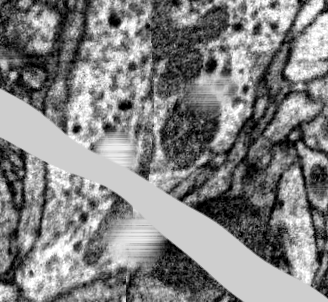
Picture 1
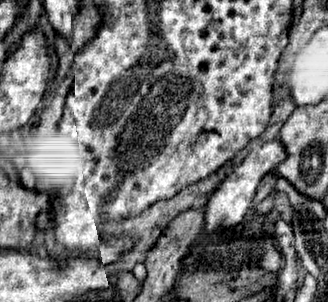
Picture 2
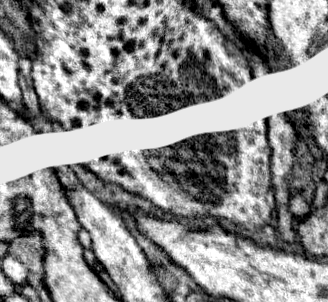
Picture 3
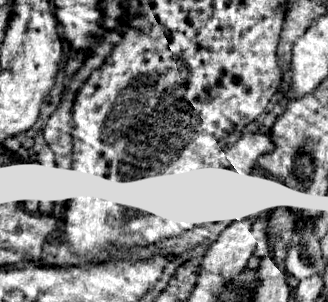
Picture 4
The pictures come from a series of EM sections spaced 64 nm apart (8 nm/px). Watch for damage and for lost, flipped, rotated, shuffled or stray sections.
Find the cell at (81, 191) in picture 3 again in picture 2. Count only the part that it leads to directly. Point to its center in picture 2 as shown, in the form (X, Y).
(229, 205)

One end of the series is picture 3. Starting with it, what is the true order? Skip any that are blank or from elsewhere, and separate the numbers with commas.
3, 4, 2, 1

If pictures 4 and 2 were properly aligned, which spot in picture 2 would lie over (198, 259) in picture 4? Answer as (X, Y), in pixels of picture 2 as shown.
(189, 219)

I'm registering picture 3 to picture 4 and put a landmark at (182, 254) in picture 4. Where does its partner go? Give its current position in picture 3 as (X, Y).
(156, 237)

